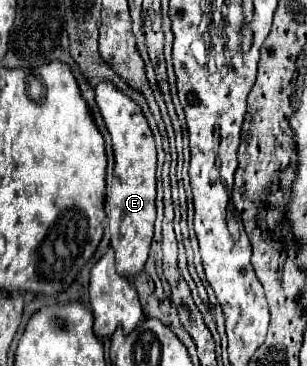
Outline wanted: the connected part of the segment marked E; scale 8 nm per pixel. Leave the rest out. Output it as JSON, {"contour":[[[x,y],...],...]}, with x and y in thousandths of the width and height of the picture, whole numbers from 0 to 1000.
{"contour":[[[355,219],[322,224],[309,235],[309,273],[349,339],[349,355],[368,377],[368,415],[375,415],[375,514],[362,525],[355,574],[349,574],[362,672],[375,678],[381,743],[407,760],[433,760],[440,749],[453,749],[453,738],[466,738],[466,721],[485,699],[485,672],[498,656],[498,612],[511,590],[505,388],[459,295],[414,257],[375,240],[375,230],[362,230]]]}

